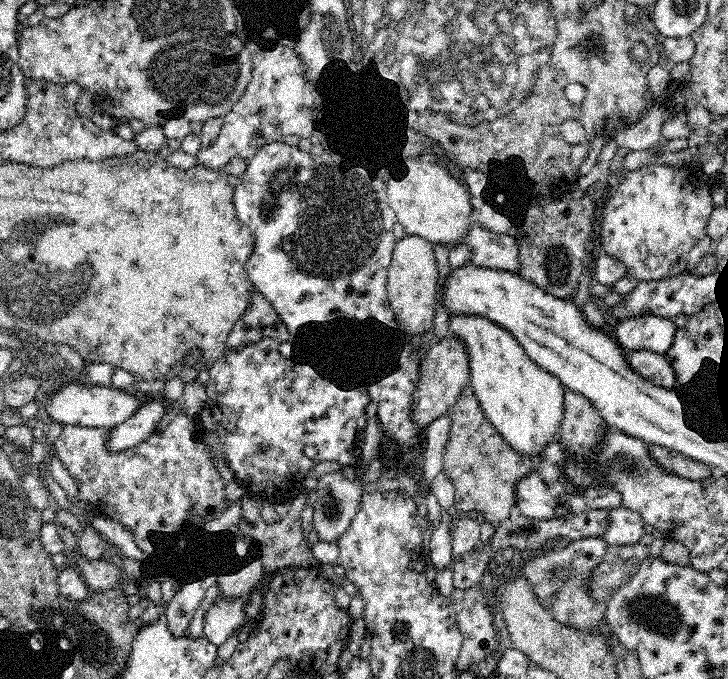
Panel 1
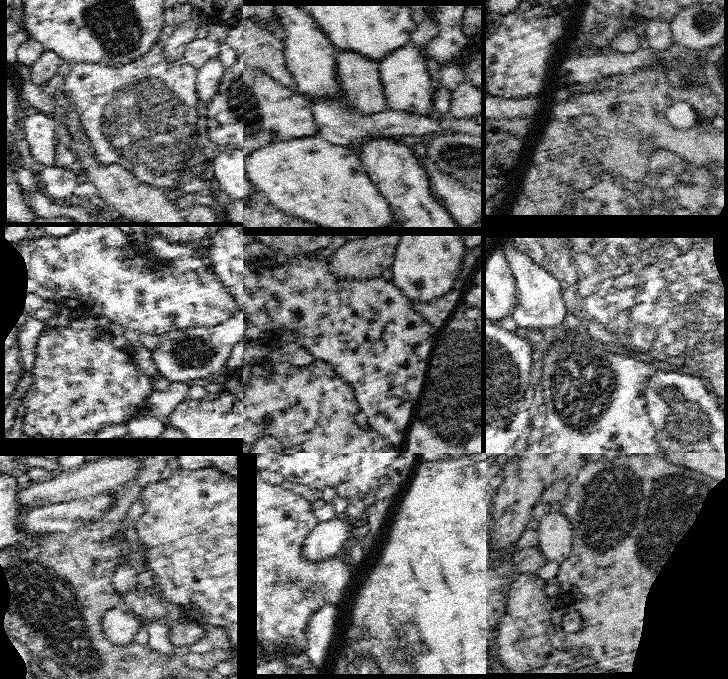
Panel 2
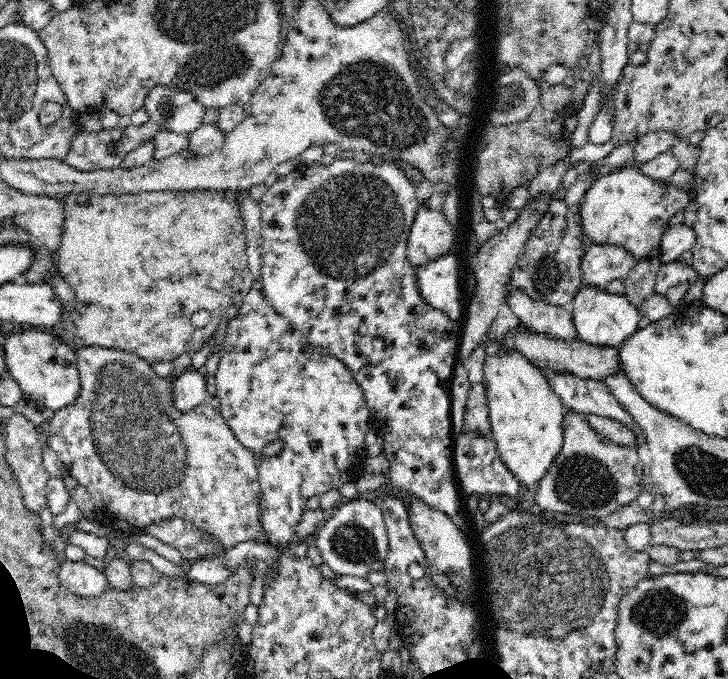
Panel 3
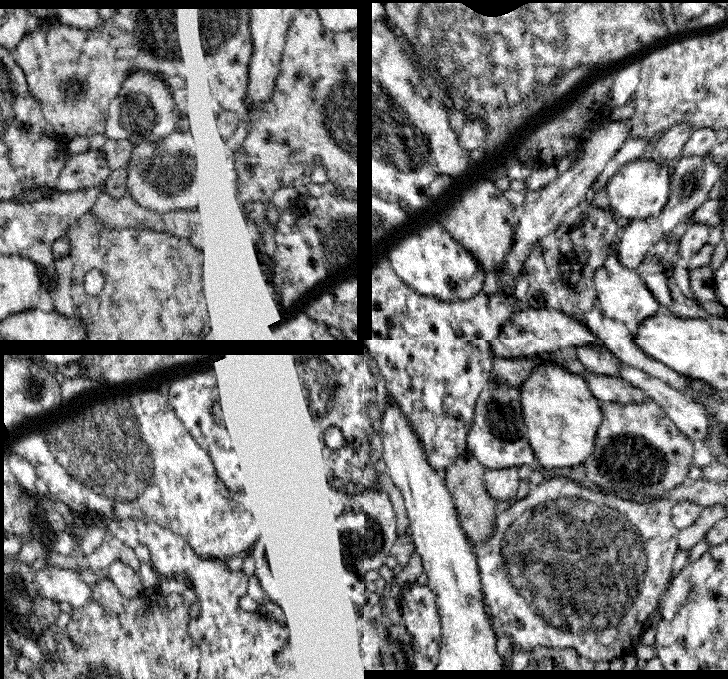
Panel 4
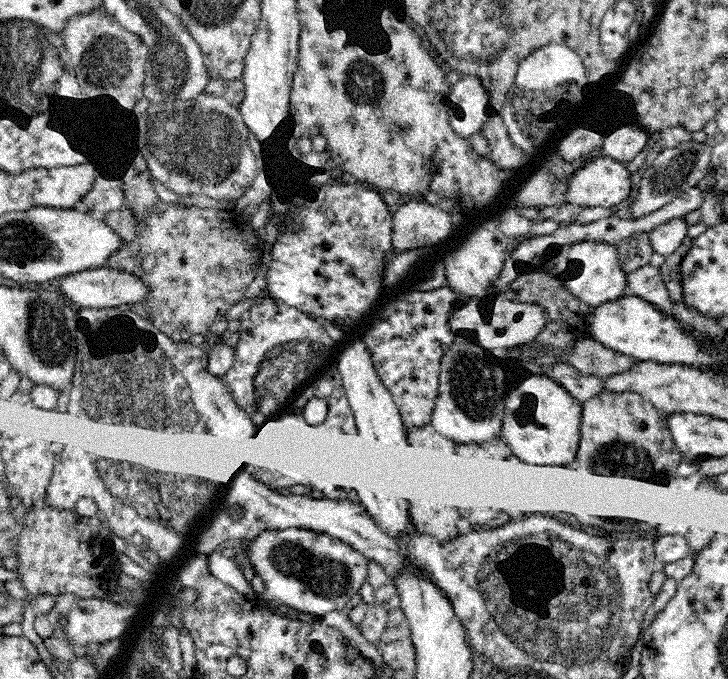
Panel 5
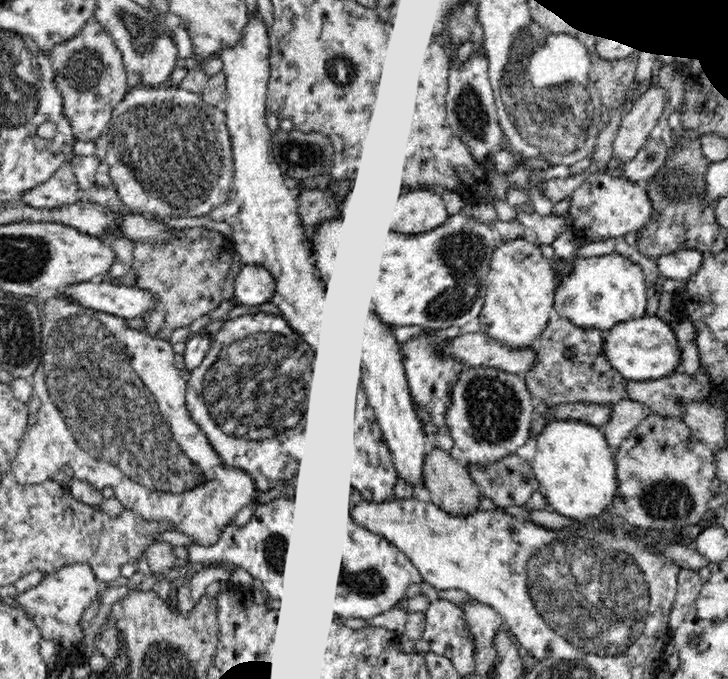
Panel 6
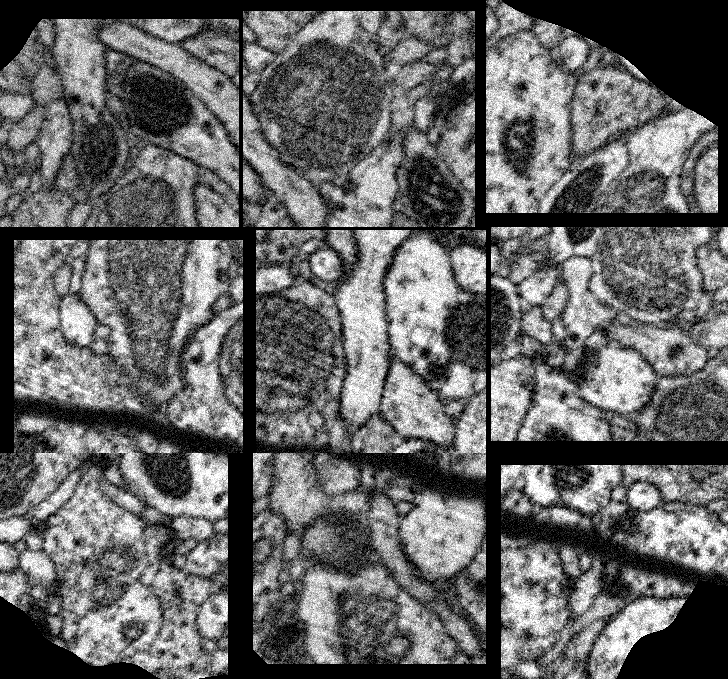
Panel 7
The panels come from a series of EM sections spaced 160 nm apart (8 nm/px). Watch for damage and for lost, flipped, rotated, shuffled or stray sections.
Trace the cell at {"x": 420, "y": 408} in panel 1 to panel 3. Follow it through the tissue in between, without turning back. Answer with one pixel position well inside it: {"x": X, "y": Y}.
{"x": 502, "y": 251}

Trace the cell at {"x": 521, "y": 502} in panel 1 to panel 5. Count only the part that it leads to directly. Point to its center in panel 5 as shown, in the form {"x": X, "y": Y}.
{"x": 470, "y": 393}

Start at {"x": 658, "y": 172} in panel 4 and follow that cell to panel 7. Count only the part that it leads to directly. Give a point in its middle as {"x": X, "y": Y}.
{"x": 611, "y": 377}

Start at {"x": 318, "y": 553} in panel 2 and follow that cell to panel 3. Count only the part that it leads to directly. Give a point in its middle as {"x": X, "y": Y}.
{"x": 189, "y": 390}

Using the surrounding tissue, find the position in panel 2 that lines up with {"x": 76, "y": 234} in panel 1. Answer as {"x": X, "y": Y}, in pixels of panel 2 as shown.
{"x": 448, "y": 616}

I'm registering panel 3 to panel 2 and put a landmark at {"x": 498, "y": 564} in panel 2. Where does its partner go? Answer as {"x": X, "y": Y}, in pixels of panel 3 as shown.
{"x": 142, "y": 174}

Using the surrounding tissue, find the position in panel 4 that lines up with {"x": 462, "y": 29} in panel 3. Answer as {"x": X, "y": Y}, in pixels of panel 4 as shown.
{"x": 460, "y": 50}

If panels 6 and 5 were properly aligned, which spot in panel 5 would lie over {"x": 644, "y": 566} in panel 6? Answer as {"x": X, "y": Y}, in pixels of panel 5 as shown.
{"x": 610, "y": 573}

